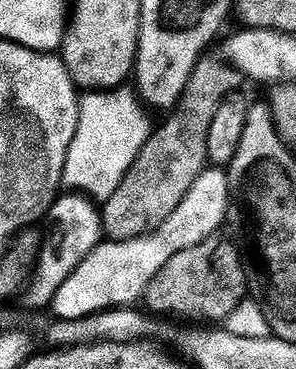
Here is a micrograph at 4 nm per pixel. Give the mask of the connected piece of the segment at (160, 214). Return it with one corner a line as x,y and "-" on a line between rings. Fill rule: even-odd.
211,53
203,54
191,69
190,78
187,79
183,95
177,101
176,108
171,110
157,128
149,132
146,143
139,149
139,155
134,163
126,171
126,175
119,181
118,187
101,204
103,234
111,241
125,241
126,239
140,237
146,232
152,232
158,228
174,207
181,202
186,191
194,183
194,179
201,174
207,166
206,155
207,128
214,119
214,112
218,111
218,104
225,95
237,92
245,84
246,78
243,73
237,71
223,58

